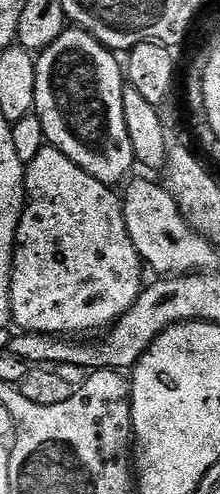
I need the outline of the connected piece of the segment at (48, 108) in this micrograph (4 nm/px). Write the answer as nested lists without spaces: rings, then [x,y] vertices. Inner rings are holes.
[[[68,28],[63,31],[61,36],[57,36],[57,40],[53,40],[53,44],[49,44],[49,48],[45,48],[38,55],[35,67],[37,68],[37,92],[35,93],[35,109],[33,113],[41,120],[41,128],[45,128],[45,136],[48,143],[56,146],[61,152],[65,152],[65,156],[69,156],[69,160],[73,160],[73,164],[77,164],[77,168],[81,168],[93,176],[93,180],[104,182],[106,186],[112,188],[118,187],[118,182],[122,183],[128,177],[127,173],[130,172],[131,166],[136,165],[135,153],[133,152],[133,144],[129,140],[129,128],[125,128],[125,108],[123,107],[123,87],[125,85],[125,70],[119,62],[114,53],[108,50],[98,42],[93,35],[87,30],[78,28]]]

